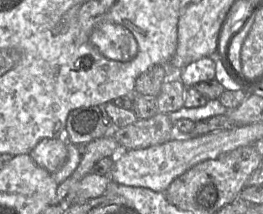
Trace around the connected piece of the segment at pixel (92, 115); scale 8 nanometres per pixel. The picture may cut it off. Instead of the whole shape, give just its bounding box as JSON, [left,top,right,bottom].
[66,105,115,146]

